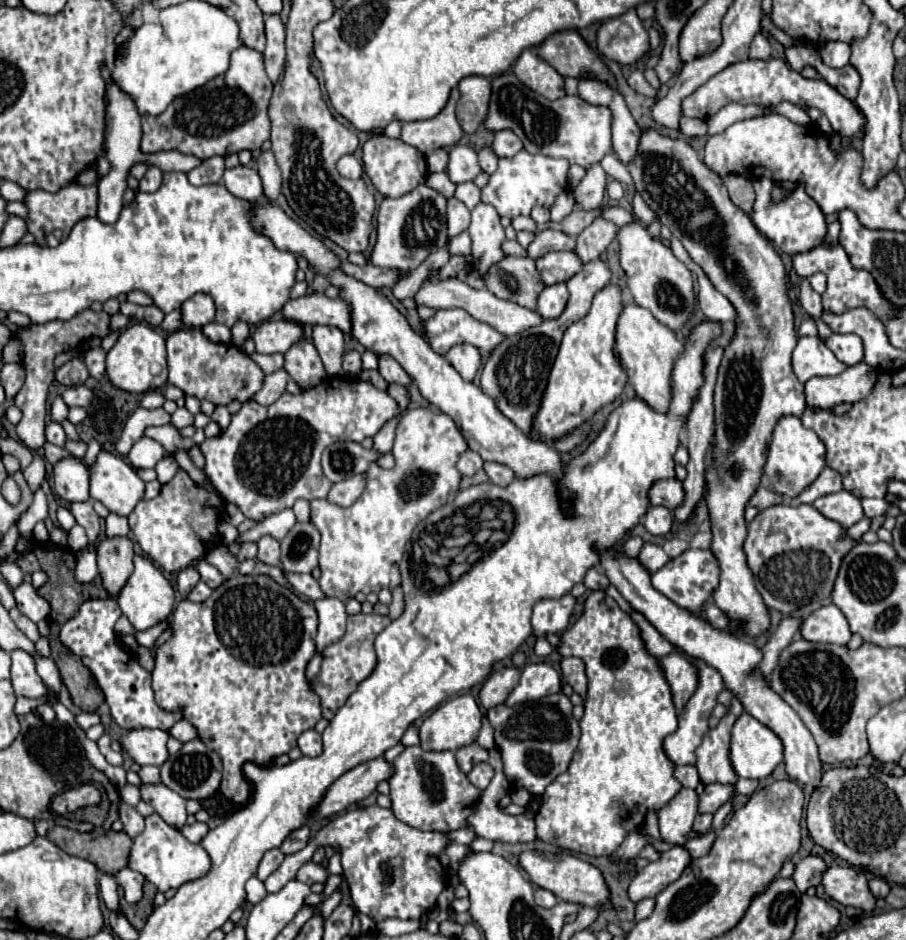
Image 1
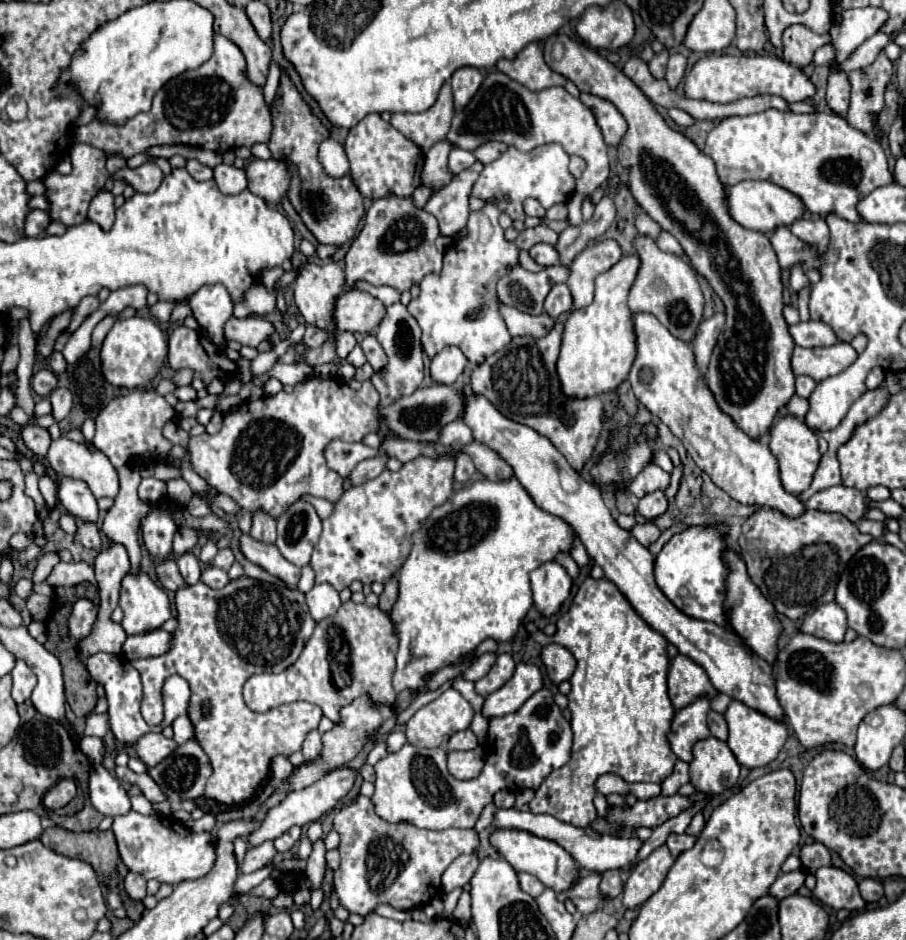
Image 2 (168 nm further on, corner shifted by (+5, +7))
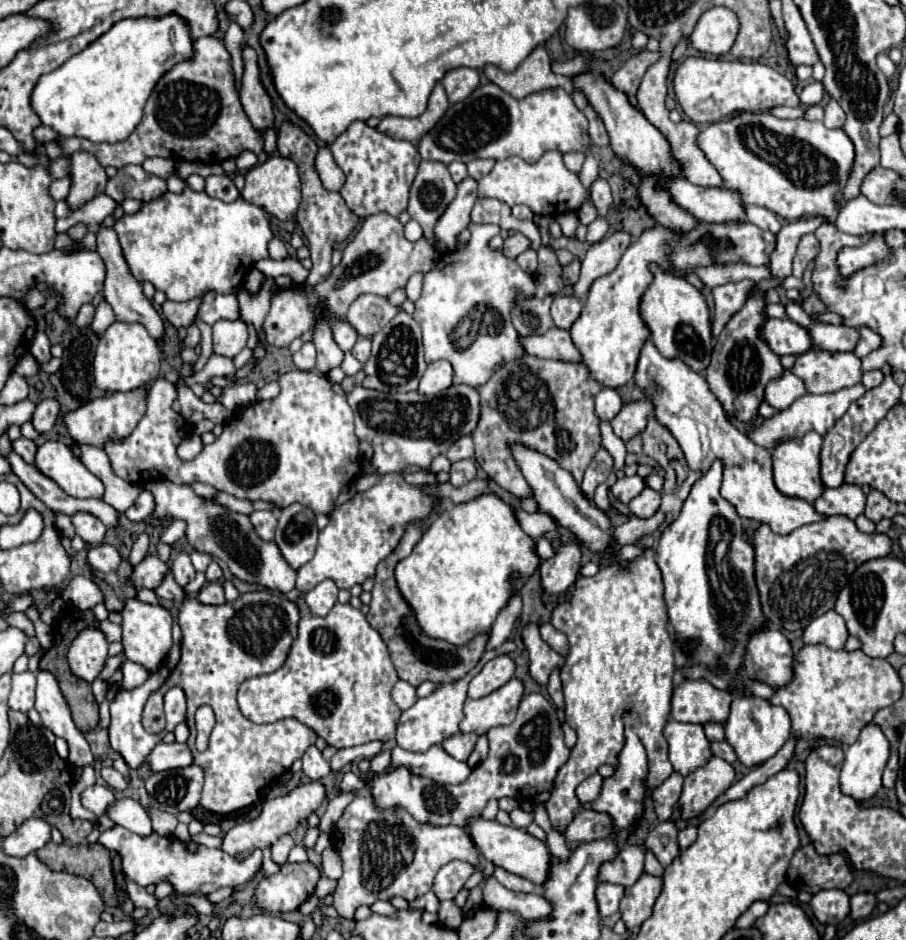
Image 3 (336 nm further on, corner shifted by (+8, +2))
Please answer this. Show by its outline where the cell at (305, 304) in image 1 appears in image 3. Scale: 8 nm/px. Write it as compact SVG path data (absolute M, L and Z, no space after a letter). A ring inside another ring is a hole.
M361 294L349 308L345 320L365 338L377 334L397 312L401 306L393 306L387 298L375 294Z

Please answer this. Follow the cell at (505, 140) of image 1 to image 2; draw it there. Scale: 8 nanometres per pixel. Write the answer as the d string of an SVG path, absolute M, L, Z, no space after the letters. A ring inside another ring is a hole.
M490 141L490 143L482 143L482 147L474 149L474 155L478 161L482 161L486 165L486 163L492 163L494 159L498 159L498 155L502 155L506 149L508 149L506 143Z

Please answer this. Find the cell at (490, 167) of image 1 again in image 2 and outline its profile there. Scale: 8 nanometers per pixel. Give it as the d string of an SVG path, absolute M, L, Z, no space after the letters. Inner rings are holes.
M476 161L470 169L456 175L446 187L438 189L426 203L426 211L430 211L438 219L442 235L452 237L454 233L464 229L470 215L468 195L483 168L484 165Z

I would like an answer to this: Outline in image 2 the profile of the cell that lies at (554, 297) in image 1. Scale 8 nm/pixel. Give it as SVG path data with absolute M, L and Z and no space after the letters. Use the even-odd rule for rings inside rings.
M566 283L554 285L544 299L544 313L548 313L550 317L556 319L560 313L568 311L570 307L572 307L572 295L570 295L570 289L566 287Z

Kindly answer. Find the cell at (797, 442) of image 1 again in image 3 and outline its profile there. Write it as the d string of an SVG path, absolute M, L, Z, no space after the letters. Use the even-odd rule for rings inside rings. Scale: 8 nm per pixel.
M809 432L807 436L783 442L773 450L773 474L775 474L775 486L779 488L779 492L783 492L787 496L803 498L811 504L823 494L825 486L823 486L823 480L819 474L821 442L823 442L823 438L817 432Z

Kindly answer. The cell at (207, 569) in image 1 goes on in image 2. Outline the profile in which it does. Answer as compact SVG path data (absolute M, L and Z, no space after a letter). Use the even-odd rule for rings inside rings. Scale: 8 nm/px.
M210 563L210 565L204 567L200 581L206 583L208 587L212 587L212 589L220 589L220 587L224 587L224 585L230 581L230 577L228 577L228 573L226 573L224 569L214 567L214 565Z

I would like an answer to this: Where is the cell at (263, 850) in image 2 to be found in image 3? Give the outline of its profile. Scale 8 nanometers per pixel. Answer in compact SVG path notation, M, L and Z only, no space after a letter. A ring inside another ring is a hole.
M115 826L103 832L97 842L107 850L117 850L121 854L123 870L129 880L137 882L139 886L159 884L161 880L167 880L179 894L211 894L225 886L237 888L247 880L251 880L261 868L261 850L255 850L245 860L237 860L219 848L205 848L205 846L199 846L199 850L191 854L185 848L185 844L175 836L159 836L153 832L149 838L141 838L125 830L123 826Z

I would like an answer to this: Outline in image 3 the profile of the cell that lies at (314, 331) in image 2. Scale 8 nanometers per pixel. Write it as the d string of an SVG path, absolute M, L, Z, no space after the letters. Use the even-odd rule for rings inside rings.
M305 342L303 348L293 354L293 362L299 370L313 370L315 368L315 346L313 346L313 342Z

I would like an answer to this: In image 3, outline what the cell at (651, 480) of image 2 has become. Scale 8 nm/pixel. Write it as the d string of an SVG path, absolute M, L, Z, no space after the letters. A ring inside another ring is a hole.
M623 476L623 478L619 478L613 486L611 486L611 492L613 492L613 496L617 498L617 500L621 500L621 502L629 502L629 500L633 500L637 494L641 494L641 490L645 488L645 482L643 482L643 478L639 478L639 476Z

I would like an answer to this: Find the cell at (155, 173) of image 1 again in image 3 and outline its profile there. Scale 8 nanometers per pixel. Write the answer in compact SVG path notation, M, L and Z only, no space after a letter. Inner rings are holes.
M123 166L117 170L113 178L109 178L105 194L115 202L123 202L127 198L135 198L141 202L157 200L167 192L165 180L145 172L141 166Z

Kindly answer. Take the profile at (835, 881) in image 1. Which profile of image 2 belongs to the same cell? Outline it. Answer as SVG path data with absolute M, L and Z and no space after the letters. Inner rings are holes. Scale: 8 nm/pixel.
M820 867L816 871L816 887L812 891L816 899L826 903L832 909L850 909L862 911L866 901L860 897L856 879L838 867Z

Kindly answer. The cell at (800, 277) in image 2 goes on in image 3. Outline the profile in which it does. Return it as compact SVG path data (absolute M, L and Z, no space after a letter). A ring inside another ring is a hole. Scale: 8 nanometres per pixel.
M807 234L801 238L799 242L799 248L797 248L797 254L795 254L795 260L793 260L793 276L795 278L801 278L807 264L819 254L819 240L813 236L813 234Z

